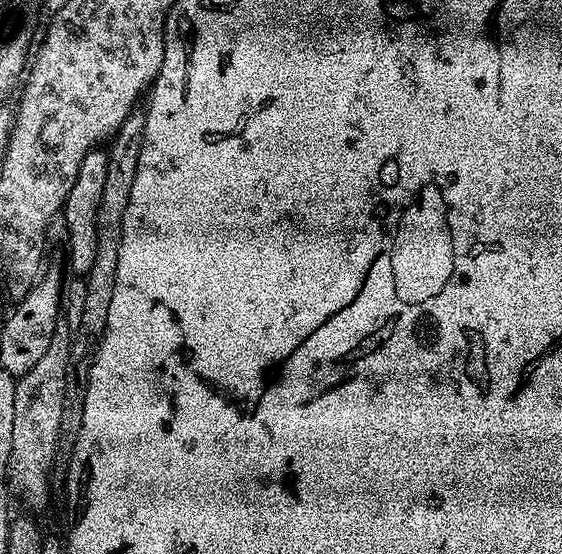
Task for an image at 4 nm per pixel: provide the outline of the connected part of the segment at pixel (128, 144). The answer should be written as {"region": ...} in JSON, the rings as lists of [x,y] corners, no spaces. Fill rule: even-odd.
{"region":[[[134,110],[122,122],[122,126],[111,137],[107,145],[106,183],[102,190],[102,206],[98,206],[98,251],[94,257],[94,266],[90,266],[88,275],[83,277],[86,284],[86,299],[83,315],[78,329],[70,332],[70,362],[66,366],[66,390],[62,406],[60,423],[60,441],[56,443],[56,461],[52,463],[52,475],[60,484],[68,486],[68,463],[72,461],[72,451],[78,434],[82,430],[82,410],[84,395],[90,378],[92,363],[96,361],[96,352],[106,330],[106,318],[110,314],[110,302],[114,299],[114,282],[118,278],[118,250],[122,246],[122,222],[126,218],[126,206],[130,206],[130,190],[134,178],[138,175],[138,154],[142,154],[142,142],[146,135],[146,116],[143,111]]]}

